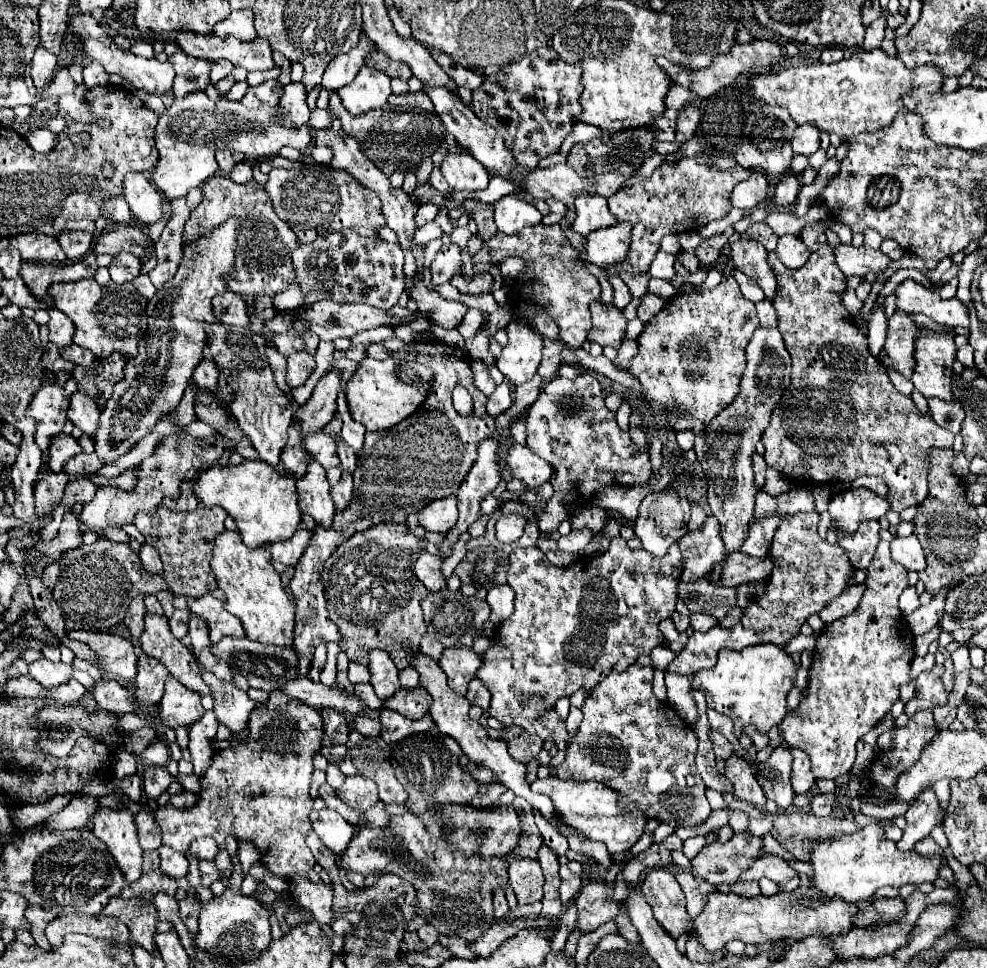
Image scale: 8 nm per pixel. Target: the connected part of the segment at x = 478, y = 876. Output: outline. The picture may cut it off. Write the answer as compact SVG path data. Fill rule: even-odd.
M442 804L442 812L430 810L430 814L400 814L390 816L388 826L382 828L362 828L352 842L348 844L348 850L342 854L342 866L346 870L358 872L362 876L370 874L396 874L402 880L410 882L416 890L416 916L424 918L428 924L432 924L440 934L446 936L458 936L466 942L474 942L492 926L494 918L494 906L492 896L494 890L504 888L508 884L508 854L518 846L518 840L522 836L522 826L516 810L512 806L500 806L490 810L476 810L474 806L456 806L456 804ZM444 820L452 826L452 834L444 840L442 828Z

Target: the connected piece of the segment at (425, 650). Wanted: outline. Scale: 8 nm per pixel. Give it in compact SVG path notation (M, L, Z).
M424 634L424 636L422 636L422 642L420 642L420 650L422 650L422 654L428 654L430 658L438 660L440 654L444 652L444 644L440 644L438 640L434 640L434 638L430 638L428 634Z

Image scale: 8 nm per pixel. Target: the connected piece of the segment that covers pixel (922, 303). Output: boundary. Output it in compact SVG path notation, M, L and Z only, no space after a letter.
M914 280L900 282L898 288L894 290L894 296L896 296L896 310L908 314L924 314L948 328L968 326L966 306L958 298L944 300L940 298L938 292L932 292Z

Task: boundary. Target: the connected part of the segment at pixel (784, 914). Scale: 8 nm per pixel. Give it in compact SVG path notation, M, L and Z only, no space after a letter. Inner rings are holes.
M802 876L800 888L794 892L778 892L772 898L756 896L742 898L736 894L720 894L710 892L710 898L704 906L704 912L692 920L692 928L688 936L696 936L700 946L708 952L722 950L730 940L742 940L744 944L764 944L766 940L782 940L782 938L808 938L808 936L838 936L846 934L852 928L852 918L860 906L848 904L840 898L820 902L816 890L812 890L812 880Z

